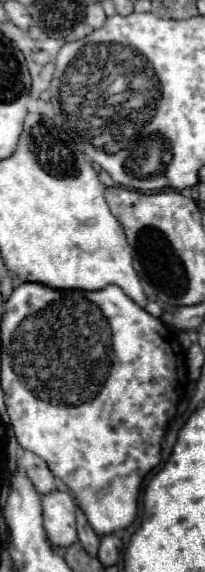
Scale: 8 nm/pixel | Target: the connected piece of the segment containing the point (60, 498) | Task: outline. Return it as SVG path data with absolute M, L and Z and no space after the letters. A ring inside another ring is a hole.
M52 492L42 496L44 530L52 546L70 546L78 540L74 500L66 492Z

